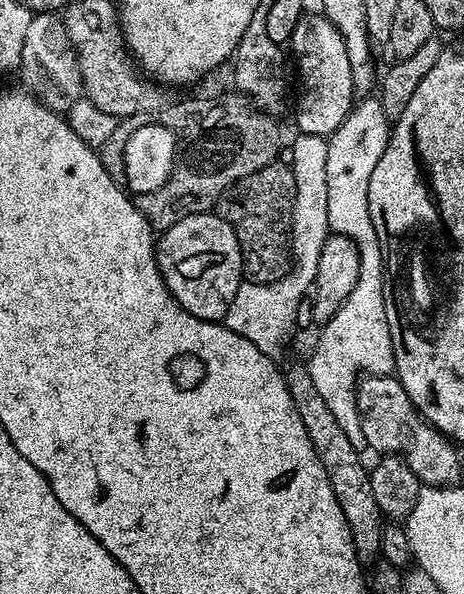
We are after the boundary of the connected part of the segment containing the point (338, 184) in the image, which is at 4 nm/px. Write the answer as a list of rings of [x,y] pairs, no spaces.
[[[366,97],[370,98],[359,101],[328,138],[328,224],[335,235],[348,237],[358,246],[359,279],[335,315],[321,327],[322,335],[308,359],[316,392],[328,404],[328,412],[336,416],[336,424],[340,424],[344,436],[359,448],[366,445],[358,411],[360,375],[394,374],[394,349],[384,308],[384,296],[388,292],[384,255],[368,212],[368,180],[372,180],[372,172],[390,143],[392,120],[377,97]]]

